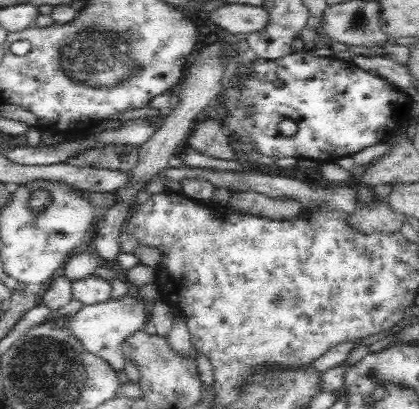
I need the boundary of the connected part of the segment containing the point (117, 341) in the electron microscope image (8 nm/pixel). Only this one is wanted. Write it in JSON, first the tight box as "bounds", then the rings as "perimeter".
{"bounds":[58,293,144,371],"perimeter":[[[129,293],[120,300],[108,299],[98,304],[82,305],[74,314],[61,315],[58,319],[64,321],[64,325],[77,337],[84,349],[108,361],[114,370],[124,371],[126,366],[122,363],[121,344],[128,336],[144,328],[144,306],[140,300],[130,298]]]}

